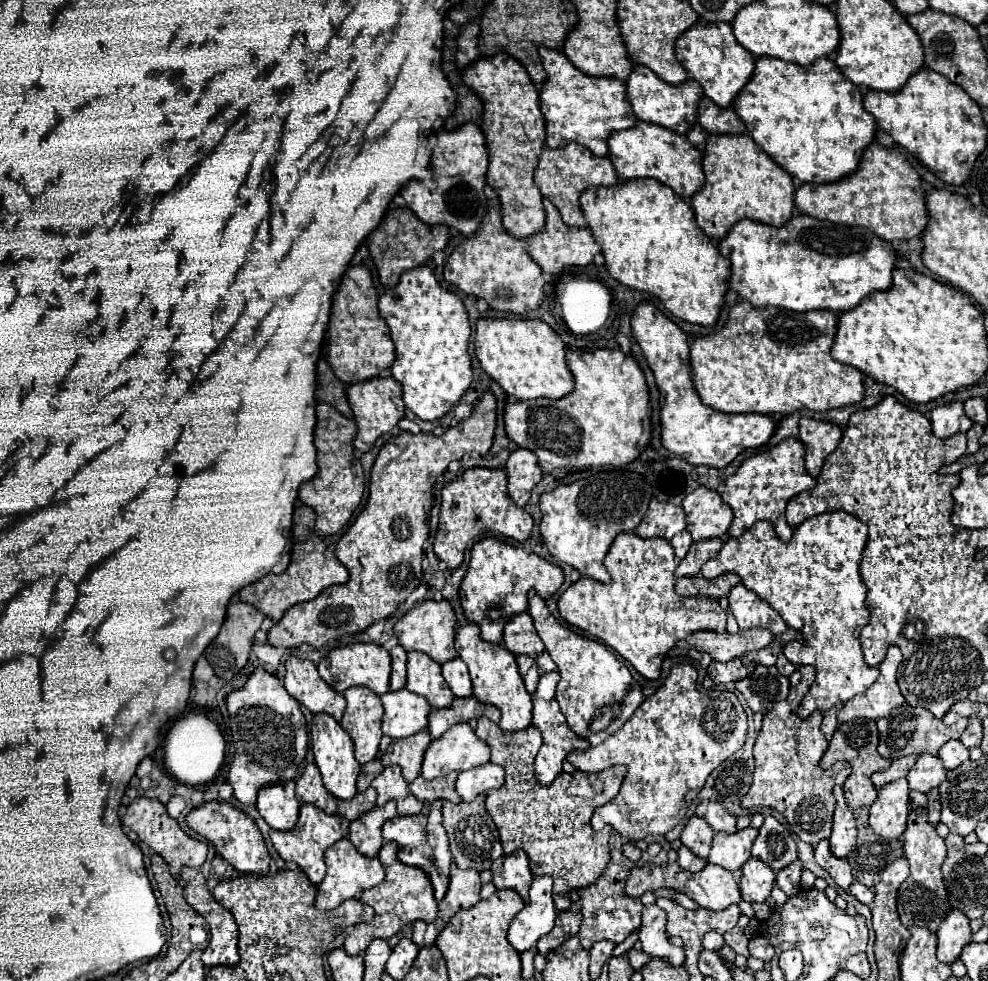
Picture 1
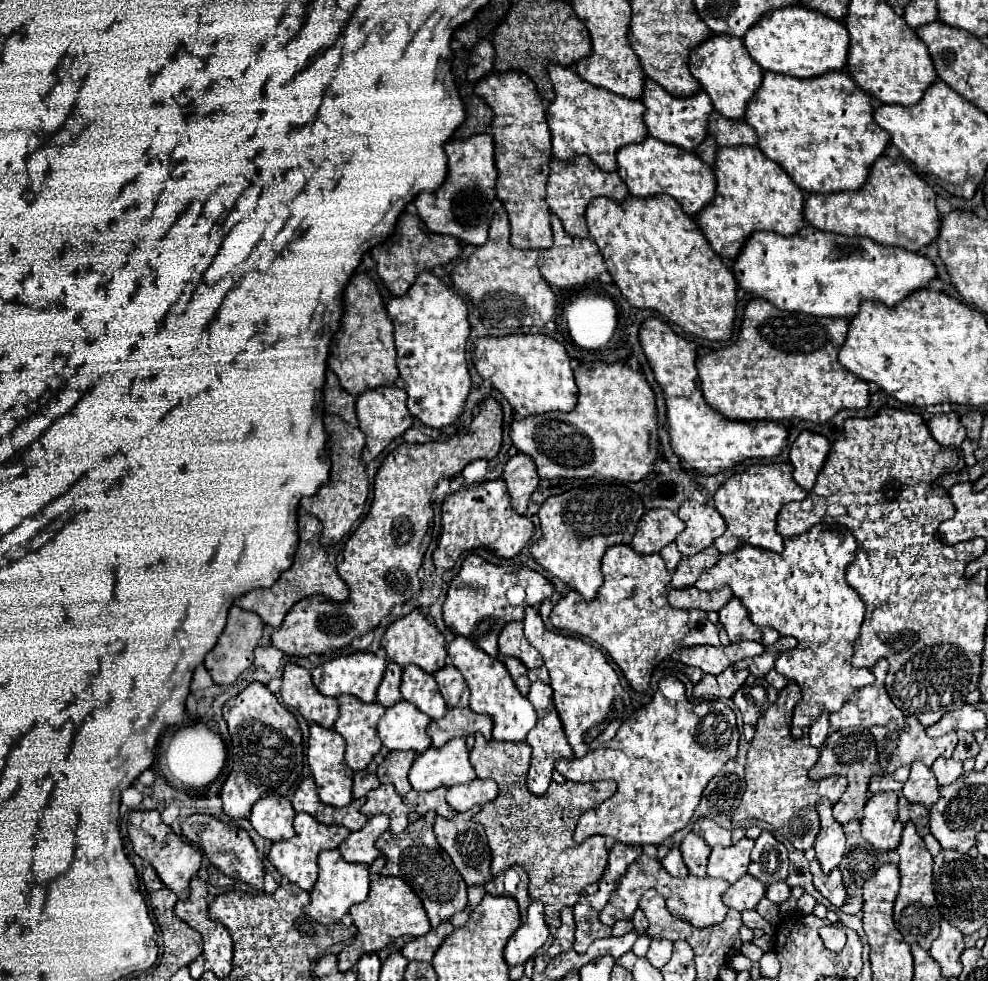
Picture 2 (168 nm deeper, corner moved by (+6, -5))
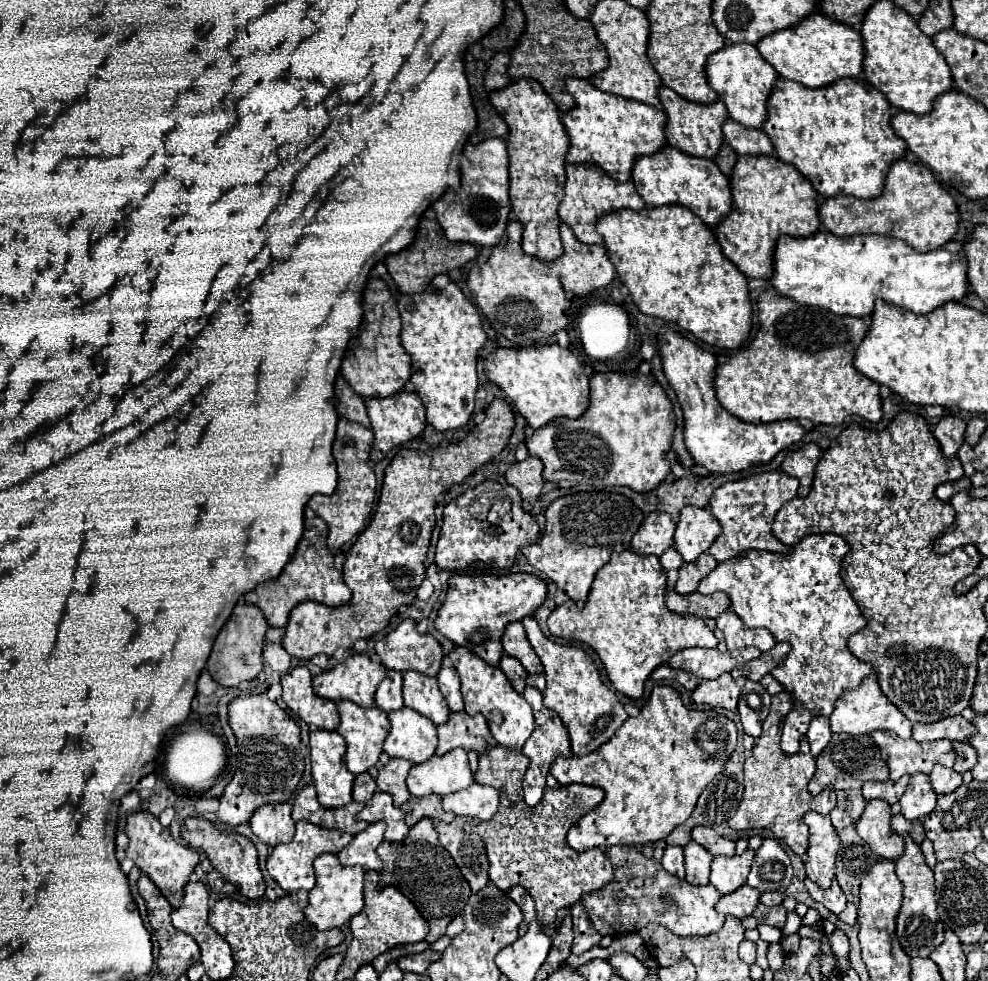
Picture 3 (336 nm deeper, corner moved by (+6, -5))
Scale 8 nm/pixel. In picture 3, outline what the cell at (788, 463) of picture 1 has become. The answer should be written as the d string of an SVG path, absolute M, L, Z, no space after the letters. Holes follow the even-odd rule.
M783 471L761 473L761 475L753 475L749 479L731 481L731 483L721 485L711 495L711 513L721 523L723 531L715 539L715 543L709 547L707 553L713 555L719 563L735 559L743 551L751 551L751 549L787 553L789 549L783 543L779 543L775 539L775 535L771 533L771 525L773 525L775 513L781 509L781 505L797 495L797 487L799 487L797 479L793 479L791 475L785 475Z

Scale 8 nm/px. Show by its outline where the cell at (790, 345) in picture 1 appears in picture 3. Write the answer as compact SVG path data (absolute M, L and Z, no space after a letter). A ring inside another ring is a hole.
M763 295L759 299L761 329L753 343L733 355L733 361L717 369L717 399L737 419L747 423L771 423L779 419L809 419L815 425L843 425L847 417L857 415L869 423L883 417L879 383L867 379L853 367L853 355L869 331L869 323L859 317L839 317L821 307L799 305L783 295Z

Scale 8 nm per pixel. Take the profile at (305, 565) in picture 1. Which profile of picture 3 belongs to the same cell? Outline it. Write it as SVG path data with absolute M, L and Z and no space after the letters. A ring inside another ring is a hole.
M319 517L307 519L303 537L291 563L287 563L277 579L257 585L243 599L247 605L257 605L265 613L265 619L271 627L285 627L291 609L303 601L317 601L329 607L345 605L351 599L351 589L345 585L341 571L333 565L333 553L327 547L327 525Z

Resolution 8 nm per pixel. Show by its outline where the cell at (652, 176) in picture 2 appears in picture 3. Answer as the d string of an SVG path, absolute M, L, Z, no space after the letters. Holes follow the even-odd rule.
M669 145L661 153L637 159L633 167L633 183L637 187L637 193L645 199L647 205L689 207L709 227L719 225L731 213L731 207L733 207L729 177L723 175L711 159L697 159L691 155L681 155L681 151Z

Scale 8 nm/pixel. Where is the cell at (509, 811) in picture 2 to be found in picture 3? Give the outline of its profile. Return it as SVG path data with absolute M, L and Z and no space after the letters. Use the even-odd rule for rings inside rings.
M501 745L491 747L485 755L479 755L479 771L475 781L481 785L493 785L499 791L501 803L497 815L491 821L479 823L475 833L483 839L485 851L491 863L489 879L501 889L509 891L515 885L521 885L537 905L537 919L541 929L551 937L555 935L557 911L571 907L583 895L597 891L613 881L613 867L607 863L605 853L593 849L593 853L573 851L565 835L567 831L591 809L595 809L605 793L591 785L560 785L557 788L546 787L543 803L537 807L527 807L523 801L521 779L529 759L521 751L511 751Z

